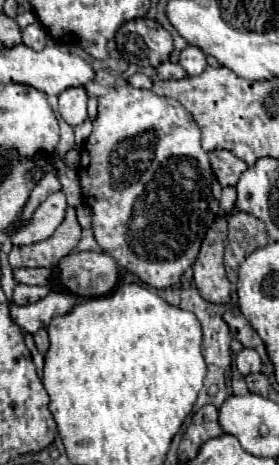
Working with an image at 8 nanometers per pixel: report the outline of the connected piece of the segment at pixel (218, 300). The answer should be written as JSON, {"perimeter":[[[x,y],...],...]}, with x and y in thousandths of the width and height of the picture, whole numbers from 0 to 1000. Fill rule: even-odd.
{"perimeter":[[[781,465],[746,495],[717,551],[695,568],[695,606],[717,624],[717,637],[767,654],[803,654],[824,645],[832,615],[803,589],[796,546],[803,546],[803,512],[810,508],[810,469]]]}

